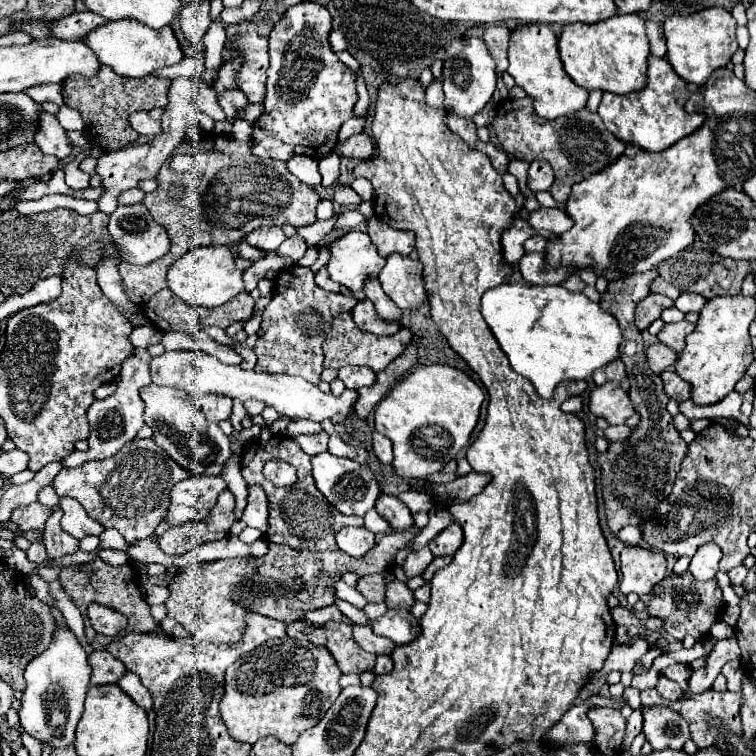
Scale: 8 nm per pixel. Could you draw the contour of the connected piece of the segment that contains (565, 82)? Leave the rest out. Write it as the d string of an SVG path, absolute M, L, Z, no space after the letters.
M525 24L511 30L507 72L515 78L517 86L521 86L527 96L533 98L535 112L545 120L555 120L559 116L585 108L589 92L579 88L563 70L557 50L557 34L547 24Z

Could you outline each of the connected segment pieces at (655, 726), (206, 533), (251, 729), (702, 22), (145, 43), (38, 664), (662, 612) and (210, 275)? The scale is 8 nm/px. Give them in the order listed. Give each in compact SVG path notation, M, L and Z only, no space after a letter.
M643 706L643 734L653 750L681 750L689 740L685 718L669 706Z
M225 490L223 494L219 494L215 510L211 510L211 514L203 522L187 522L183 526L169 528L159 538L161 550L165 554L187 554L205 542L221 540L235 520L233 508L235 508L235 496L229 490Z
M289 636L267 640L263 646L257 646L255 650L243 654L235 664L227 668L225 696L219 704L221 718L227 724L229 734L239 742L255 744L259 738L275 736L283 744L293 744L301 732L315 726L319 718L323 718L323 714L331 708L341 692L339 678L341 672L327 648L317 648L305 640L293 640Z
M707 8L691 16L671 16L663 24L663 34L667 40L667 62L681 78L685 78L685 82L701 86L713 70L723 68L735 54L735 28L737 26L731 12L723 8Z
M129 18L97 26L87 36L83 36L83 44L87 44L95 52L101 64L111 66L117 74L129 78L149 76L151 72L171 66L183 58L179 42L169 26L163 26L163 30L153 30L147 24Z
M55 626L47 650L25 666L25 690L19 708L21 728L39 742L49 742L53 748L71 746L75 742L75 726L83 714L89 678L91 666L81 642L69 628Z
M689 570L683 574L669 574L655 586L651 600L647 602L647 614L663 620L663 630L671 634L675 640L683 640L687 634L695 638L695 642L701 642L709 636L711 626L719 620L723 610L723 596L721 588L717 586L717 580L699 582L691 578Z
M205 246L185 252L167 272L169 288L185 302L195 306L221 306L243 292L243 270L235 266L235 256L229 246Z

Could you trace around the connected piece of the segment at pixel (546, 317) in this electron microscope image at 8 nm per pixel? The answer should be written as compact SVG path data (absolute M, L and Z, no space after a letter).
M503 282L495 286L493 290L487 290L483 294L481 314L493 332L499 348L509 358L511 368L533 382L535 390L549 398L553 396L553 390L563 380L585 380L595 370L603 368L605 364L619 358L619 344L621 344L621 330L617 320L603 312L599 304L591 302L581 292L569 292L563 286L531 286L531 284L515 284L515 282Z

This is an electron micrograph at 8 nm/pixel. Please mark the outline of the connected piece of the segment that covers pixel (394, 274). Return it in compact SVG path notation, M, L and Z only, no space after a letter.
M389 254L385 266L379 272L379 282L385 294L401 308L413 310L427 300L421 262L411 256Z

